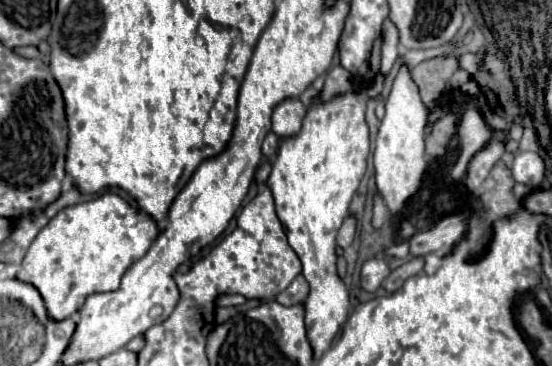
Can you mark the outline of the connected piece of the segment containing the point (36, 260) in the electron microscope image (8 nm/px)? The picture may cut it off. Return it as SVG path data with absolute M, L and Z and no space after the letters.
M104 193L92 201L62 209L32 241L16 279L34 285L54 321L76 313L88 295L120 287L124 271L138 261L158 235L154 221L130 207L120 195Z

